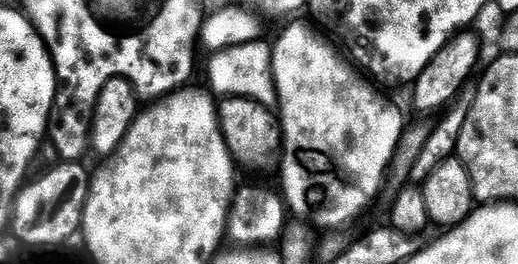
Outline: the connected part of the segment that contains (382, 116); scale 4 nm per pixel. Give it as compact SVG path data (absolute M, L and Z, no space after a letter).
M292 25L272 45L272 74L276 80L278 118L283 130L278 176L284 180L282 196L287 208L291 212L293 209L297 218L312 216L320 225L344 227L349 224L348 213L362 212L371 203L372 196L381 192L406 119L394 102L387 101L371 80L361 76L347 60L344 62L322 38L316 37L317 30L312 29Z

